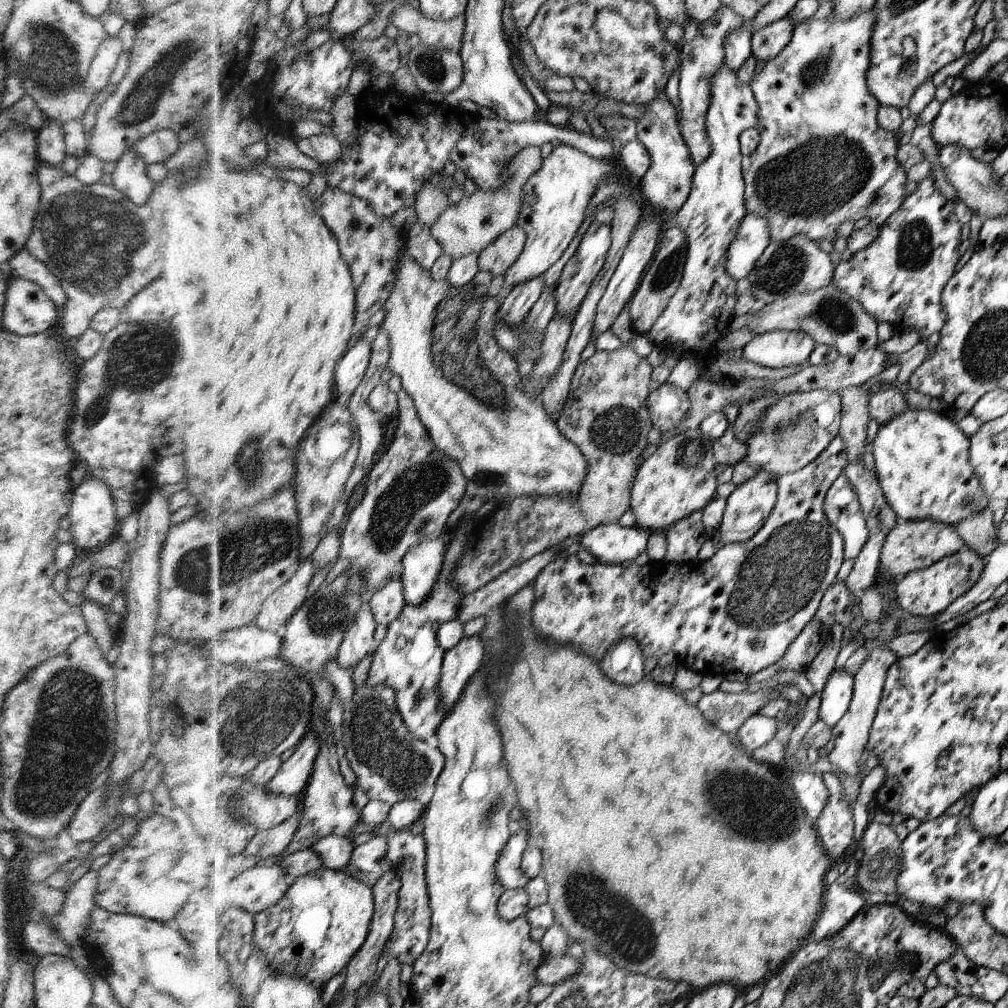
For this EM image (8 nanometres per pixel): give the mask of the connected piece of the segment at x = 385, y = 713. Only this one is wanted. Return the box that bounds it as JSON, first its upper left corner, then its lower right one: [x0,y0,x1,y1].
[344,681,446,807]

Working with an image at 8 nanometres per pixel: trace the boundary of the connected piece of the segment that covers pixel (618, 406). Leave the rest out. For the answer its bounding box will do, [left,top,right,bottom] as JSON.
[450,346,653,595]

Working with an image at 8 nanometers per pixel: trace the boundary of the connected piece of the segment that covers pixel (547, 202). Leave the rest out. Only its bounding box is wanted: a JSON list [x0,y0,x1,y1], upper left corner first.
[500,142,615,294]

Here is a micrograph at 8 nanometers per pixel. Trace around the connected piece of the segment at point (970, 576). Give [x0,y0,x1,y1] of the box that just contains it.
[897,548,986,617]

